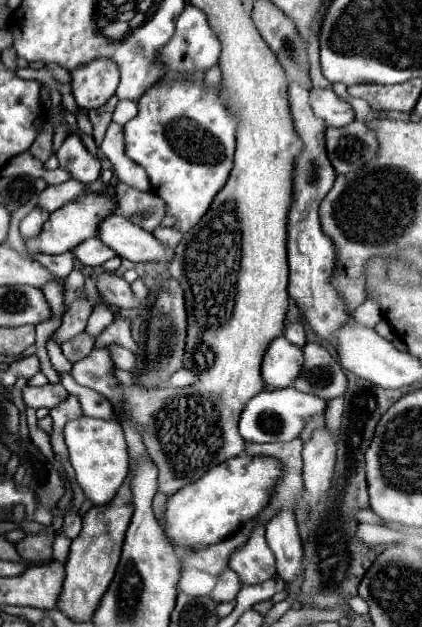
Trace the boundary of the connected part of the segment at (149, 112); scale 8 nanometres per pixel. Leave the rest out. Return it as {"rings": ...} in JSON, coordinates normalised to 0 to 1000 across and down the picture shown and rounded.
{"rings":[[[417,128],[417,131],[403,131],[403,134],[365,134],[360,140],[351,140],[341,147],[341,153],[332,156],[332,179],[322,188],[313,188],[308,195],[299,195],[294,201],[294,233],[299,233],[299,249],[308,255],[318,255],[322,262],[332,262],[346,278],[351,278],[351,287],[355,287],[355,297],[360,297],[360,306],[379,309],[379,316],[389,316],[389,322],[398,325],[398,341],[403,344],[417,344],[422,354],[412,364],[427,364],[431,370],[445,370],[455,360],[464,360],[464,354],[474,354],[474,348],[488,341],[493,329],[502,325],[507,313],[517,309],[517,303],[536,293],[540,287],[540,278],[550,271],[550,252],[555,252],[555,233],[559,233],[559,188],[550,188],[550,182],[531,172],[526,159],[521,159],[521,140],[512,144],[498,144],[488,140],[483,134],[460,134],[460,131],[445,131],[445,128]]]}

